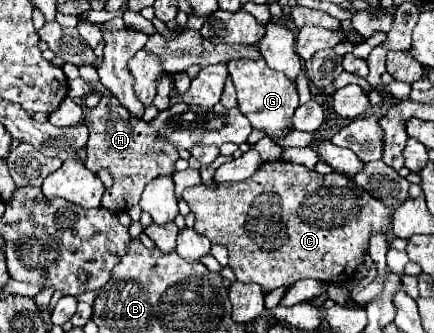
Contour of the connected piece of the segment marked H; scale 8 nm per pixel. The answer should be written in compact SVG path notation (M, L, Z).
M102 96L98 106L86 112L84 124L90 130L88 158L84 162L86 168L92 170L94 174L100 168L106 168L114 178L114 186L106 190L102 196L104 208L110 208L112 212L128 210L130 206L138 204L142 190L150 180L164 174L172 176L176 172L174 170L174 162L178 160L176 148L172 144L166 144L166 140L156 138L156 132L152 132L150 124L132 118L130 112L112 96Z

